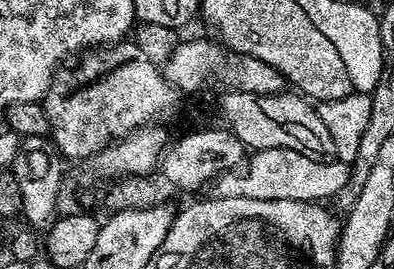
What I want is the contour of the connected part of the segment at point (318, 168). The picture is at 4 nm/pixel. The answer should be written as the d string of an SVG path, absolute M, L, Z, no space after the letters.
M266 149L254 151L247 158L244 168L228 171L213 180L213 196L217 199L224 197L252 197L254 200L302 200L308 202L328 201L348 187L351 166L337 159L321 160L305 157L294 149Z

